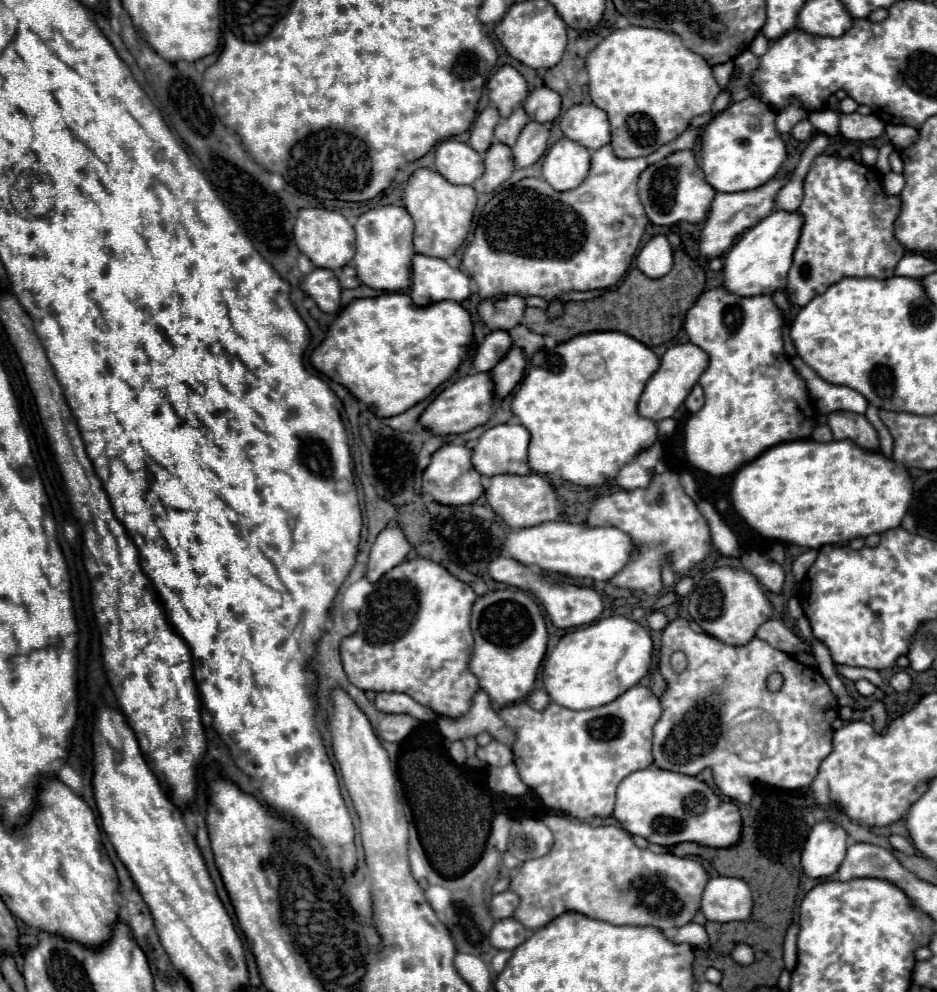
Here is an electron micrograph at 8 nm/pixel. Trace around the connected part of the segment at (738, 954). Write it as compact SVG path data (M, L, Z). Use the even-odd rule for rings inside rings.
M739 944L739 946L733 950L733 958L735 958L739 964L751 964L751 962L753 962L753 950L751 950L747 944Z

